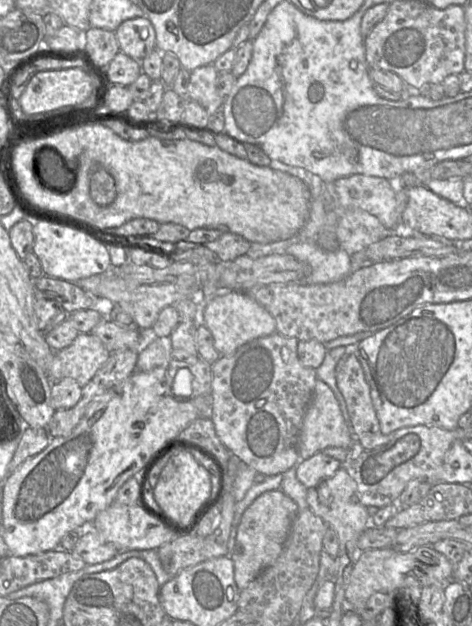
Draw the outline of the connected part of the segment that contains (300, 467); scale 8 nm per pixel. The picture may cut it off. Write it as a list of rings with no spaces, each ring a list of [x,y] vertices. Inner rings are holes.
[[[318,452],[297,463],[296,477],[306,488],[312,488],[332,477],[341,466],[342,463],[336,458]]]

